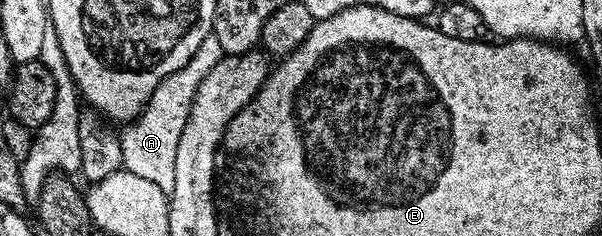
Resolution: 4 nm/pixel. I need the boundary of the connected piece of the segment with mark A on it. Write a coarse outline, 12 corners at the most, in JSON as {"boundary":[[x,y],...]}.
{"boundary":[[211,32],[121,131],[122,164],[167,196],[200,80],[224,57]]}

